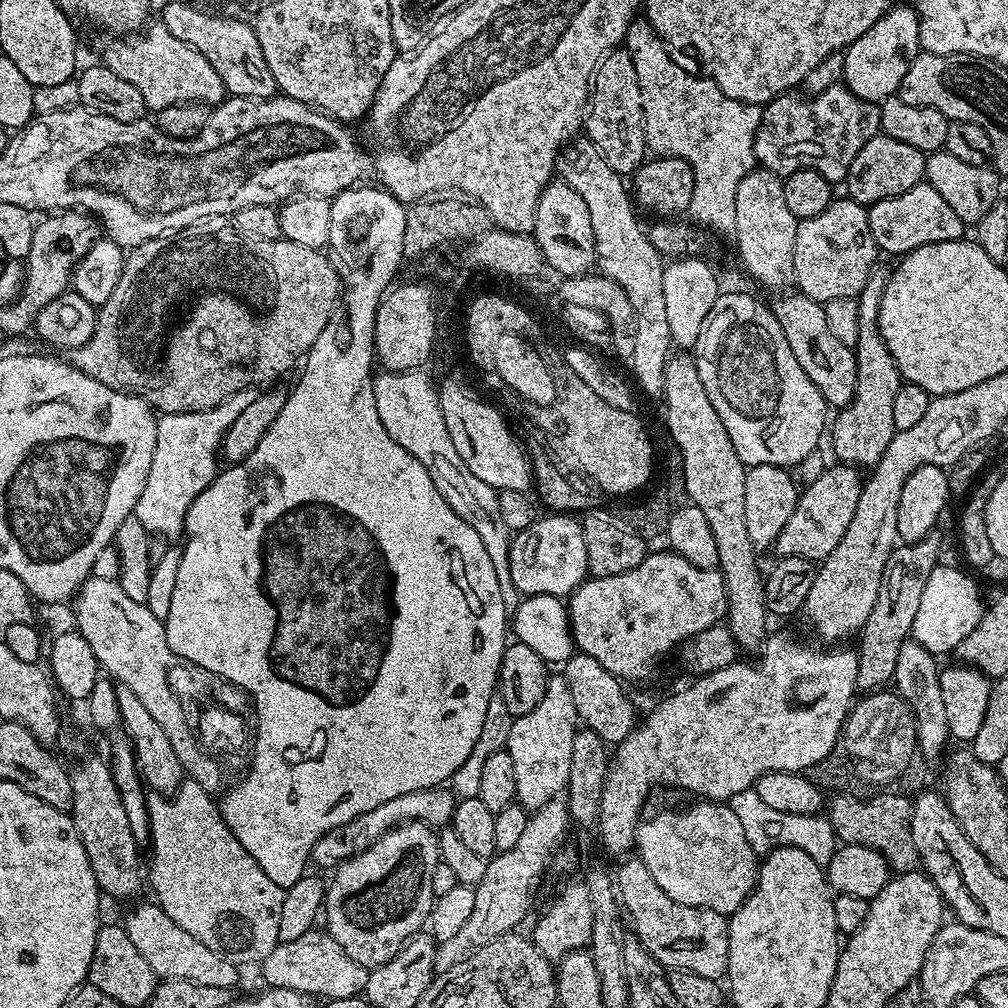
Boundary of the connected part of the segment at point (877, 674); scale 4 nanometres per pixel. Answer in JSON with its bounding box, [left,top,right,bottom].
[856,534,940,690]

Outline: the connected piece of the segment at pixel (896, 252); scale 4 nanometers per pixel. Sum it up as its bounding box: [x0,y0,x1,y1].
[868,182,966,258]

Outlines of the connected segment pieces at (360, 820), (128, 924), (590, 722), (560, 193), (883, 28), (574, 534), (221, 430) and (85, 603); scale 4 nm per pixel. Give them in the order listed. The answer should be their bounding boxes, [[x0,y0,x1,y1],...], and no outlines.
[[311,786,457,869],[122,902,241,989],[562,651,638,745],[531,178,596,277],[842,6,920,102],[510,514,589,597],[134,398,245,537],[75,575,226,795]]

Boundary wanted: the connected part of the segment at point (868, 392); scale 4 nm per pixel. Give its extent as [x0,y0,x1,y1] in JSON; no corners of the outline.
[830,270,902,470]

